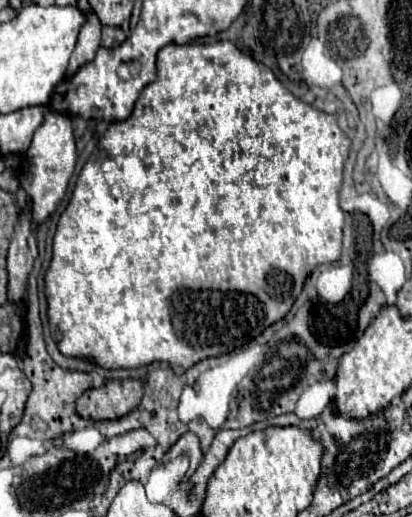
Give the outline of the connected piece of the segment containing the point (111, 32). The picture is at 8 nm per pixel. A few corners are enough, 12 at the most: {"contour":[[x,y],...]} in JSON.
{"contour":[[102,26],[102,46],[116,46],[126,34],[116,26]]}

